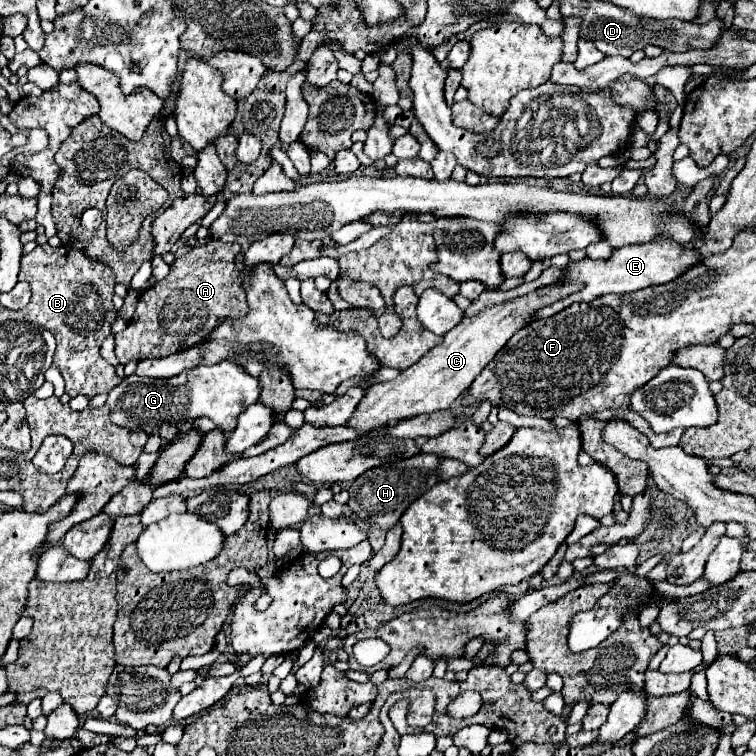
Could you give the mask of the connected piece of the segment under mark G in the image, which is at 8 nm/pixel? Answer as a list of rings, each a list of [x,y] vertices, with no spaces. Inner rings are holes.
[[[231,360],[213,364],[213,366],[195,366],[191,370],[183,370],[181,374],[169,380],[153,380],[141,378],[137,374],[125,376],[121,384],[117,384],[109,396],[107,406],[111,410],[111,422],[127,428],[141,430],[143,426],[163,426],[173,424],[179,426],[185,420],[207,416],[215,422],[217,428],[225,432],[233,432],[237,426],[237,416],[259,400],[259,384],[257,378],[249,376]]]

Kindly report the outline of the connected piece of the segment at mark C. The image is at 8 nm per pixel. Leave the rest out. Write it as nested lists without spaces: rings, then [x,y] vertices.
[[[563,280],[551,286],[543,286],[525,296],[519,296],[511,302],[485,308],[475,318],[465,318],[443,336],[443,342],[439,346],[423,354],[419,362],[415,362],[411,368],[405,368],[395,380],[369,386],[365,398],[359,402],[353,418],[347,424],[357,426],[361,434],[367,434],[385,424],[393,424],[399,418],[413,418],[417,414],[447,410],[455,402],[455,398],[471,386],[475,376],[491,362],[491,358],[507,344],[507,340],[531,322],[529,316],[533,316],[537,308],[543,308],[545,304],[565,298],[573,294],[577,288],[581,288],[581,284],[565,284]]]

